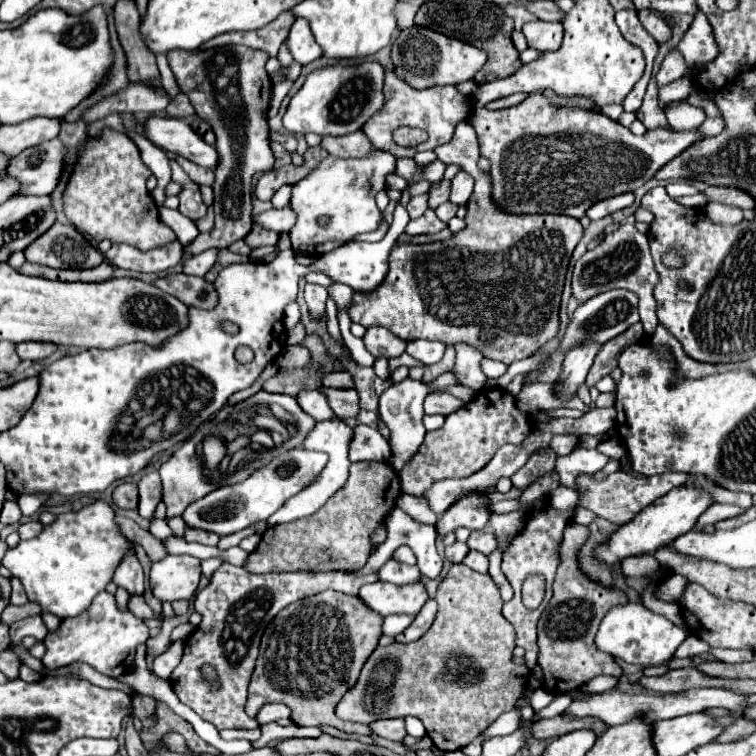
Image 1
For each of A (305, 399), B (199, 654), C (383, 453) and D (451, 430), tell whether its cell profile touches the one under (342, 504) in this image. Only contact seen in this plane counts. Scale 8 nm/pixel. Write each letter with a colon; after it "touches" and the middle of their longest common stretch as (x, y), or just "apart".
A: apart
B: touches (288, 571)
C: touches (369, 460)
D: touches (399, 483)

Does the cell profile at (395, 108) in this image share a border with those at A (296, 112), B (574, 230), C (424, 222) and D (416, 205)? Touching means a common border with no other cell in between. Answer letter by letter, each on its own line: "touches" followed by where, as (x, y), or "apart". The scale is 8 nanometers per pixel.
A: touches (384, 102)
B: touches (452, 135)
C: apart
D: apart

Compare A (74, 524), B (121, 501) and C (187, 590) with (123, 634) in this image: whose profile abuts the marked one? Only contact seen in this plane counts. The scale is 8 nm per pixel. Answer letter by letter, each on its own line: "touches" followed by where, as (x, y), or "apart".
A: touches (84, 609)
B: apart
C: apart

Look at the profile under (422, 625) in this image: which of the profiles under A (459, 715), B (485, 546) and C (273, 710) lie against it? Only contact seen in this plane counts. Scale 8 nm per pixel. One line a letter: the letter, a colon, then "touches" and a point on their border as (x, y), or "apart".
A: touches (426, 631)
B: apart
C: apart

